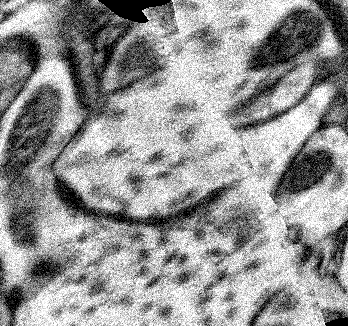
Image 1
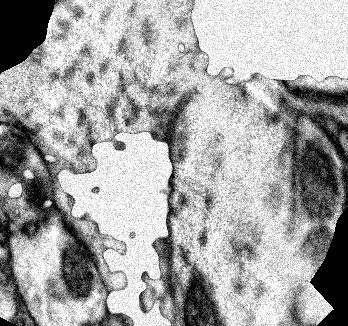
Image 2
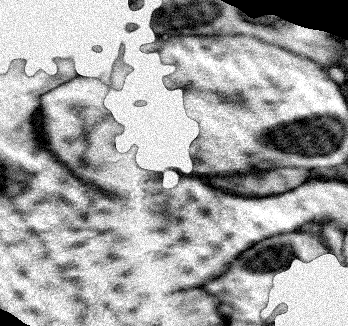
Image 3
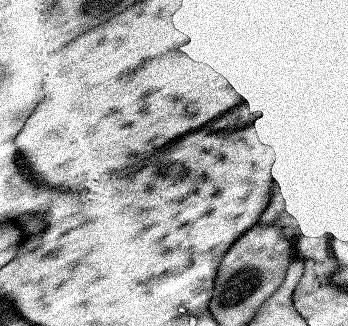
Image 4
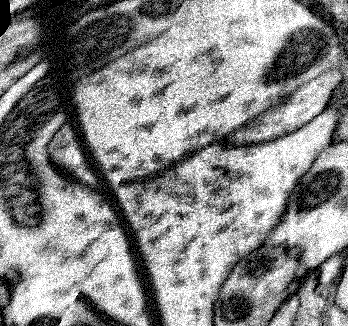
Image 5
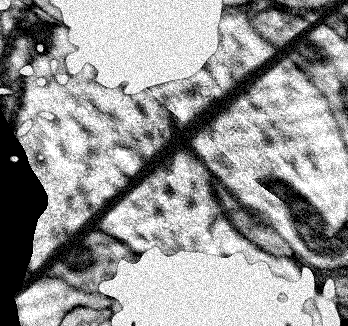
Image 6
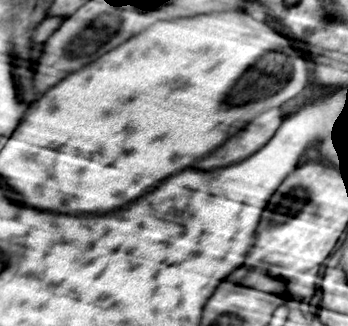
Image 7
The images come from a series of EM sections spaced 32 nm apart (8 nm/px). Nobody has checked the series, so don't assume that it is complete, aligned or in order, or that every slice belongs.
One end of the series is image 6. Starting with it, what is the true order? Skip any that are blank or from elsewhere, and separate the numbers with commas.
6, 4, 3, 7, 1, 2, 5

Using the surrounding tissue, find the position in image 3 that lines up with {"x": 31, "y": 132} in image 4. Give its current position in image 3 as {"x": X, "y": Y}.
{"x": 58, "y": 97}

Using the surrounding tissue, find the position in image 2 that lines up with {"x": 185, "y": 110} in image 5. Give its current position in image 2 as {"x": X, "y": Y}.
{"x": 210, "y": 201}

